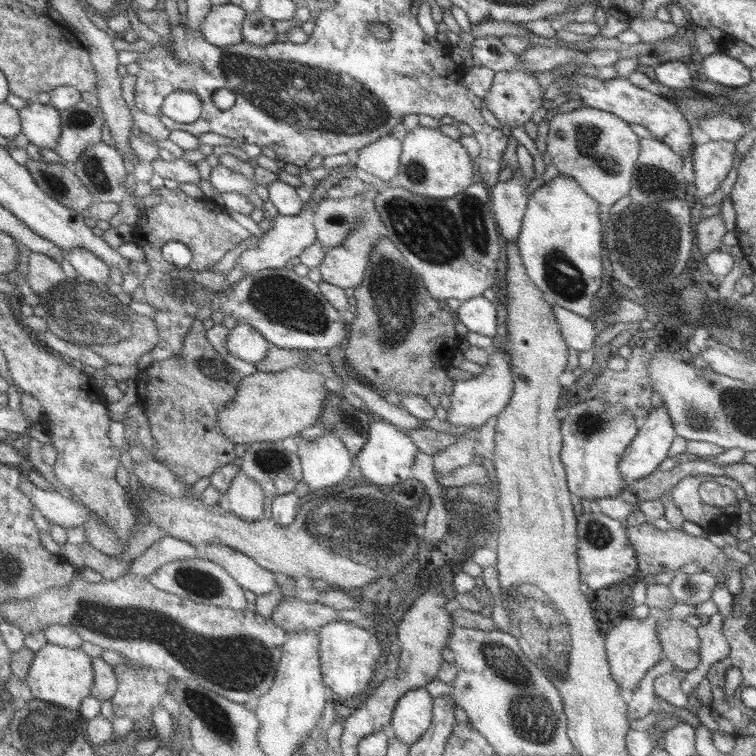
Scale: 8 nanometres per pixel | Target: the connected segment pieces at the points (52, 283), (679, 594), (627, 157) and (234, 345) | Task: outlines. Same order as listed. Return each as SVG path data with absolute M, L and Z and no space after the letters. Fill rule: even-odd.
M31 253L31 269L29 284L36 294L41 296L45 292L63 283L67 279L64 268L58 259L44 253Z
M708 571L678 573L668 585L676 603L697 605L711 598L717 579Z
M582 107L570 112L554 112L550 117L546 150L562 176L572 177L600 206L609 209L629 195L631 178L640 154L640 137L622 126L616 116Z
M240 322L234 330L231 330L228 350L233 354L233 357L244 361L246 364L258 366L268 357L273 345L251 324Z

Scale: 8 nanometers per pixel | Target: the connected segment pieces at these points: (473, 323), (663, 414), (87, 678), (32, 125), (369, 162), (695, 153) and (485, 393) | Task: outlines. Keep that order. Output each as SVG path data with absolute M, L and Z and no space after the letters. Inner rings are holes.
M477 296L474 299L462 302L458 308L458 318L470 332L476 332L480 336L490 336L494 334L496 324L496 306Z
M653 408L646 418L639 421L636 437L621 456L619 471L625 483L644 478L658 469L669 456L675 438L666 408Z
M48 643L37 652L25 681L31 686L36 699L80 711L84 701L92 695L95 687L95 661L82 649L70 649Z
M28 102L22 110L23 133L40 148L58 150L63 135L63 111L51 102Z
M393 135L385 136L356 153L356 166L386 182L396 184L401 170L403 150L402 140Z
M712 140L694 146L691 154L694 186L704 196L714 194L728 172L732 171L735 152L732 140Z
M506 349L496 350L496 352L489 354L488 364L485 366L486 370L482 374L474 376L474 378L468 378L465 382L458 381L455 384L451 397L452 407L448 410L448 418L446 418L446 422L450 425L480 429L490 418L498 417L498 414L510 403L510 397L512 397L512 370L510 370L510 360L508 360Z

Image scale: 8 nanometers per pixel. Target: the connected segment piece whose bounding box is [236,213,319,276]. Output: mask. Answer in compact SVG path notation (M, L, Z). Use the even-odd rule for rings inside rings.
M308 213L296 216L279 214L273 221L273 227L265 233L259 245L256 248L244 251L236 265L241 266L248 276L268 269L291 267L290 262L302 255L307 248L310 248L318 240L316 225Z

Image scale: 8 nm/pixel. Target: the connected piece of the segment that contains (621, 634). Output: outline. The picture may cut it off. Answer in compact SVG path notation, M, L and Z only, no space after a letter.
M652 617L625 618L608 630L604 637L610 672L619 684L622 694L628 697L638 687L643 676L663 657L662 645L657 637L657 620Z

